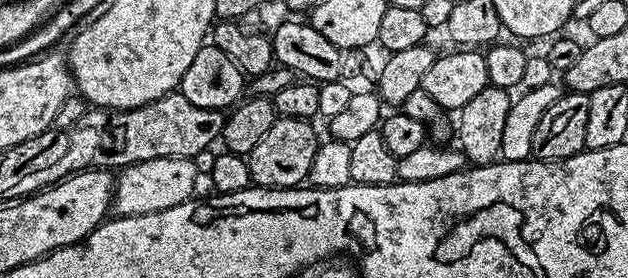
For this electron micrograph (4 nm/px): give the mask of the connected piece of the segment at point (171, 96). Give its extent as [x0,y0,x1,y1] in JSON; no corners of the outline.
[23,89,226,193]

